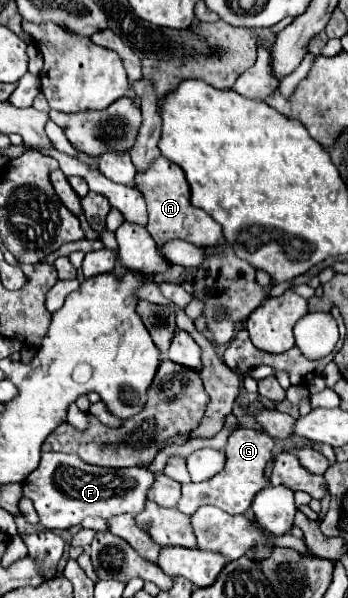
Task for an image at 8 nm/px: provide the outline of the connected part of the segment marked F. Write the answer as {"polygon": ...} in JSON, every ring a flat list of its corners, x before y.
{"polygon":[[41,453,39,467,23,481,23,495,29,497,39,513,39,523,47,529,67,529,79,525,87,515,109,519,111,515,139,515,147,503,147,493,155,475,145,467,107,469,83,463,77,455]]}

